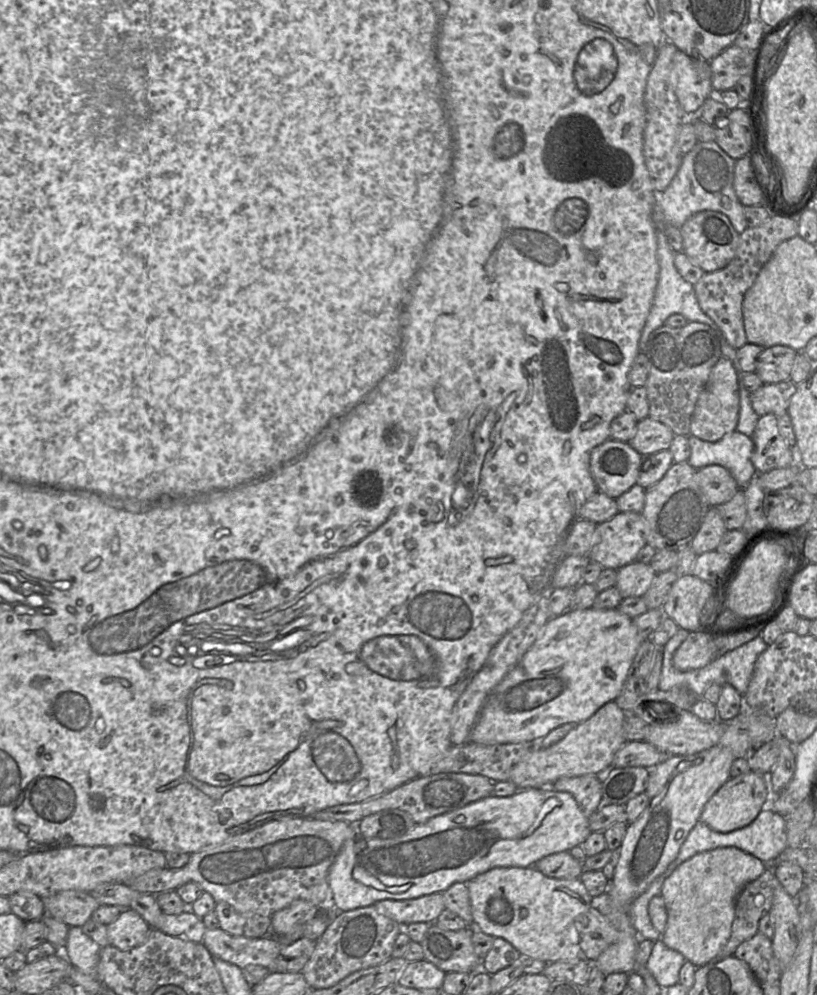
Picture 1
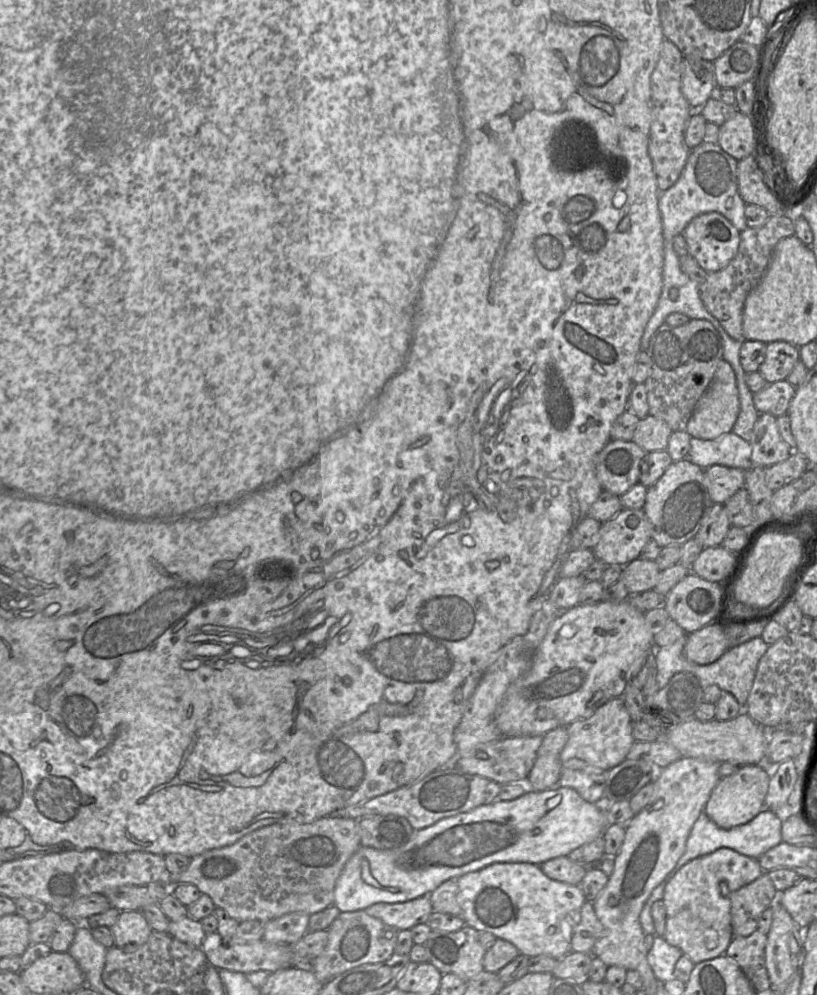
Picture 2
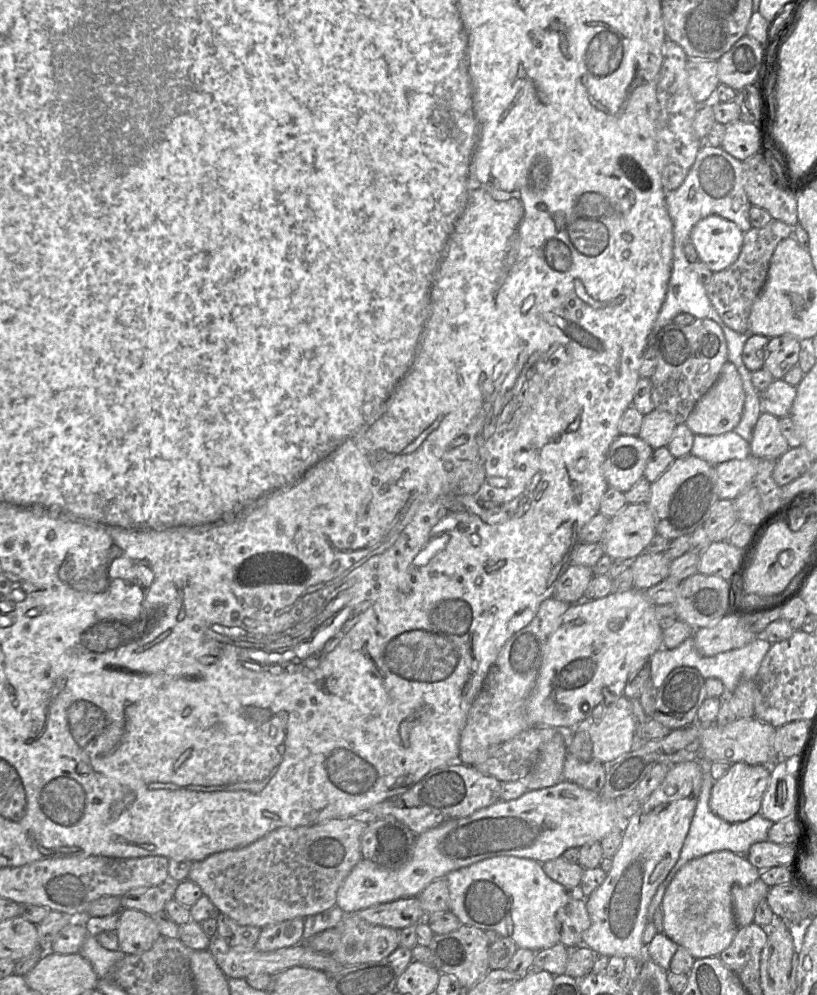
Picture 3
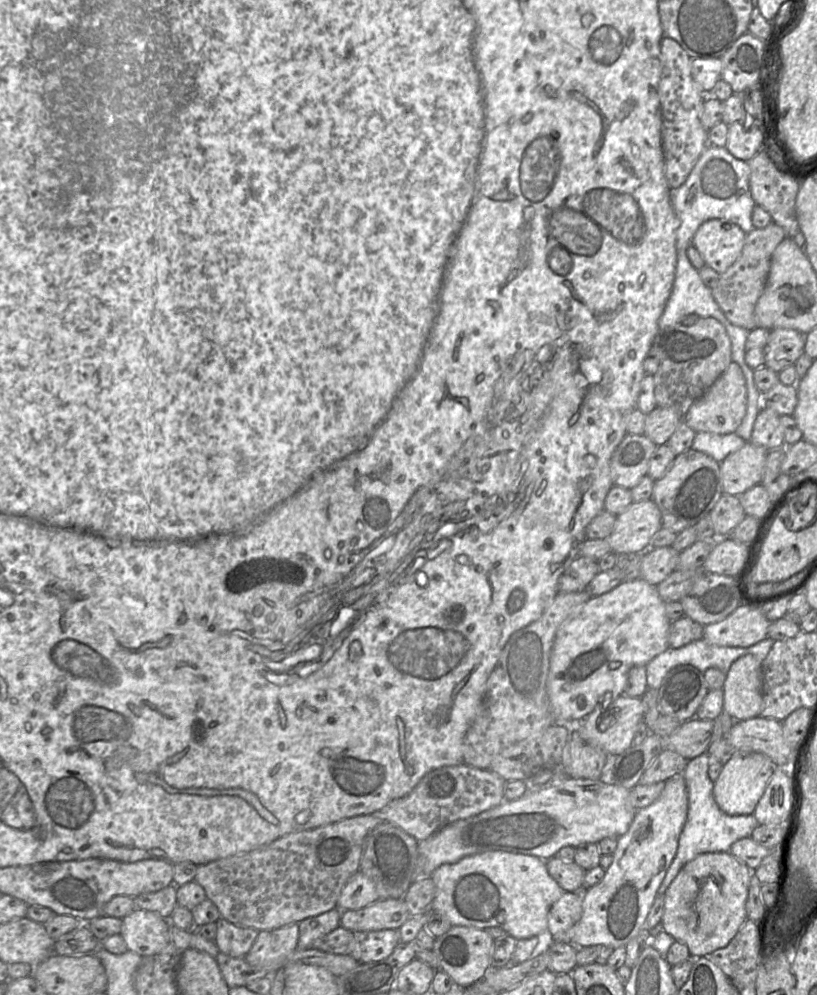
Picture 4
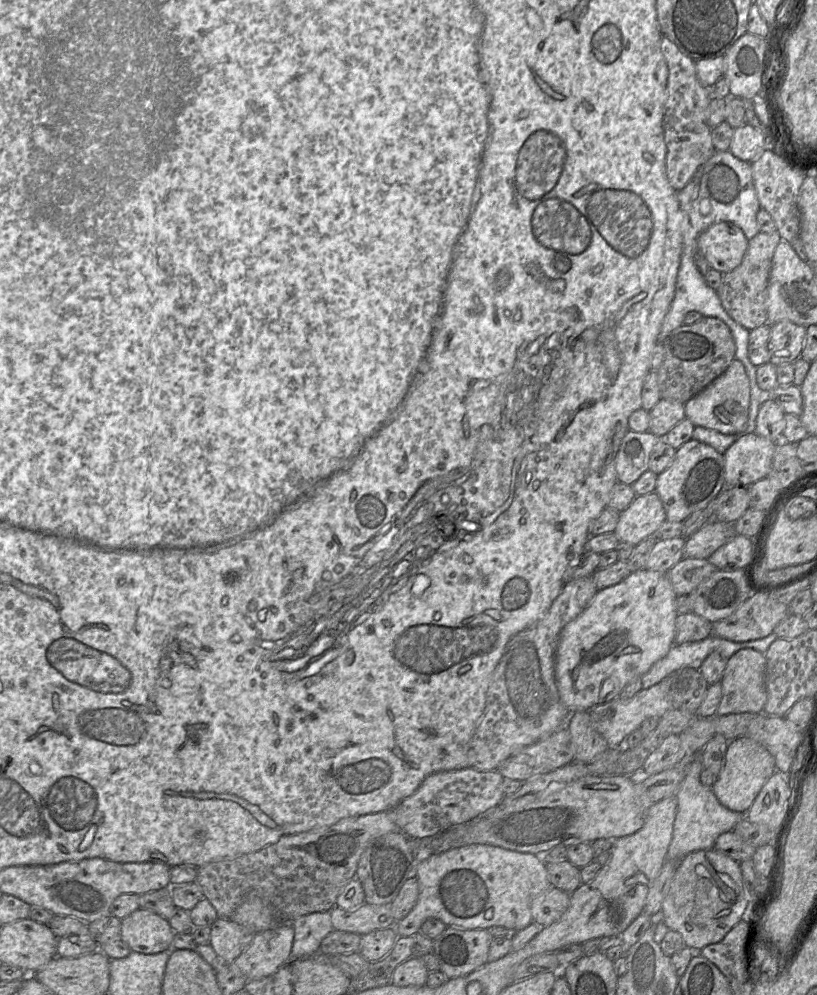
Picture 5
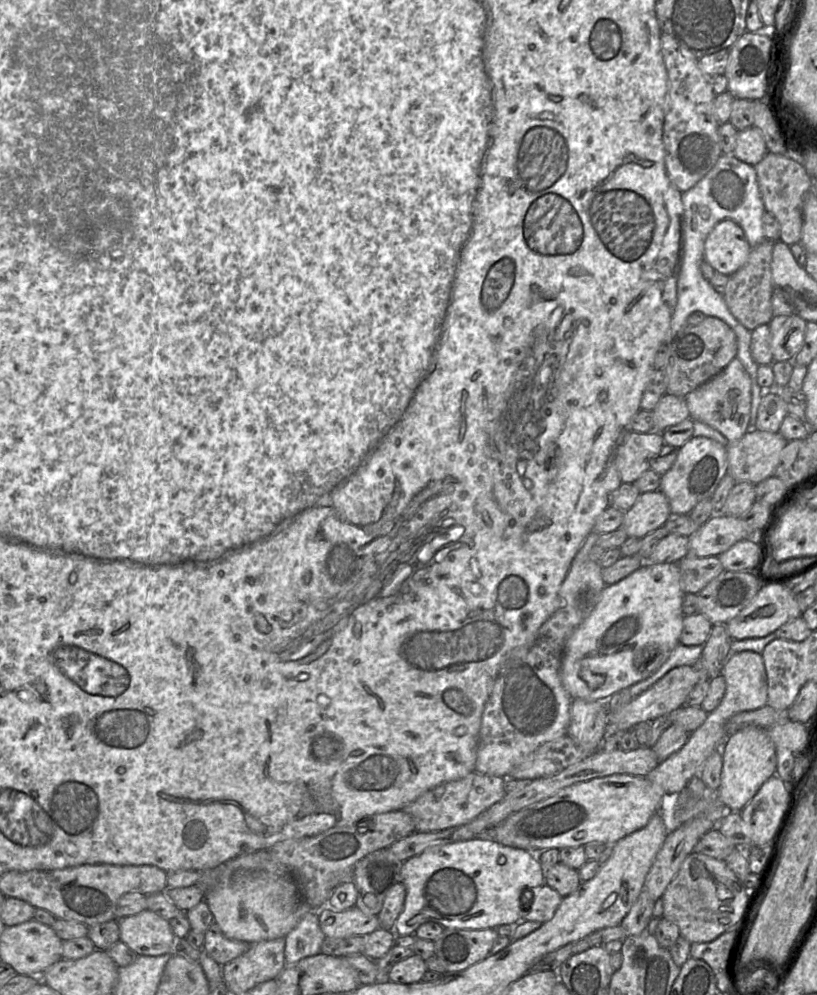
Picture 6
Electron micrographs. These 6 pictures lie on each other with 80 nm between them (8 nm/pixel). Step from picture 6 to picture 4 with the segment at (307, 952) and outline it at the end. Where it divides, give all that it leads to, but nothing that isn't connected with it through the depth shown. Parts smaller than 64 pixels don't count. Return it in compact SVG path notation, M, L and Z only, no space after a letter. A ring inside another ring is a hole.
M338 907L320 915L306 918L298 923L299 938L297 949L313 948L314 943L340 926L342 910Z

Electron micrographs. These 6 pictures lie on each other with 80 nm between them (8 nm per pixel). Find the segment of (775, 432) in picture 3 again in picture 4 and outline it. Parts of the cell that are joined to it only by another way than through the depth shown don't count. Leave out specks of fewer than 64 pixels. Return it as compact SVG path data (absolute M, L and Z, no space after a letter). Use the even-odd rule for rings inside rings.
M762 407L754 423L751 442L770 451L784 448L784 432L780 416L768 407Z

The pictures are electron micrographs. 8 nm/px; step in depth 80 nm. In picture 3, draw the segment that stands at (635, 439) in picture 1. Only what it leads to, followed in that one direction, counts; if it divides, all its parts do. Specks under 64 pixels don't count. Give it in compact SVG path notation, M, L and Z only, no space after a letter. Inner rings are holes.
M654 409L649 414L644 415L638 436L653 449L667 447L676 426L677 423L670 413Z

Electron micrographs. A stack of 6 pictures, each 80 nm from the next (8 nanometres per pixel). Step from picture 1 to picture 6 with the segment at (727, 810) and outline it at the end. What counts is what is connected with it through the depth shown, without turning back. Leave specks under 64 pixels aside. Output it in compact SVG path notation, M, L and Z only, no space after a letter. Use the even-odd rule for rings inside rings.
M746 727L728 736L722 744L723 767L716 798L733 812L740 812L760 787L776 774L776 748L765 729Z

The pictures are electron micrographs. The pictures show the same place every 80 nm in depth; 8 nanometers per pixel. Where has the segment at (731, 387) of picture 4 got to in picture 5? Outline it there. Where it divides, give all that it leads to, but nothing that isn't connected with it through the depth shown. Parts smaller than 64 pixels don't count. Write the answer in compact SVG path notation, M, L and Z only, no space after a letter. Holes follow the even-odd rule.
M734 359L728 368L685 404L685 415L694 426L716 430L726 435L746 431L750 406L750 381L744 365Z

